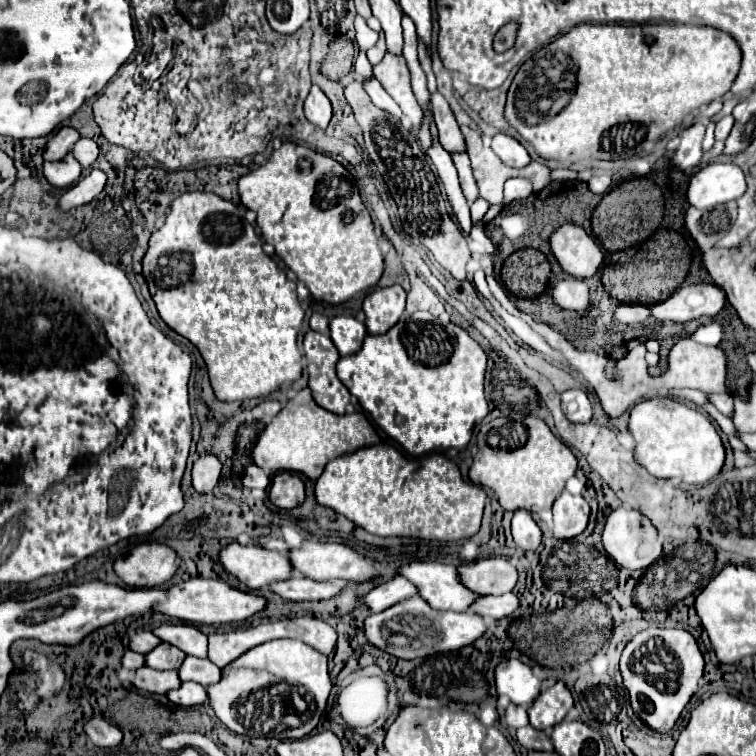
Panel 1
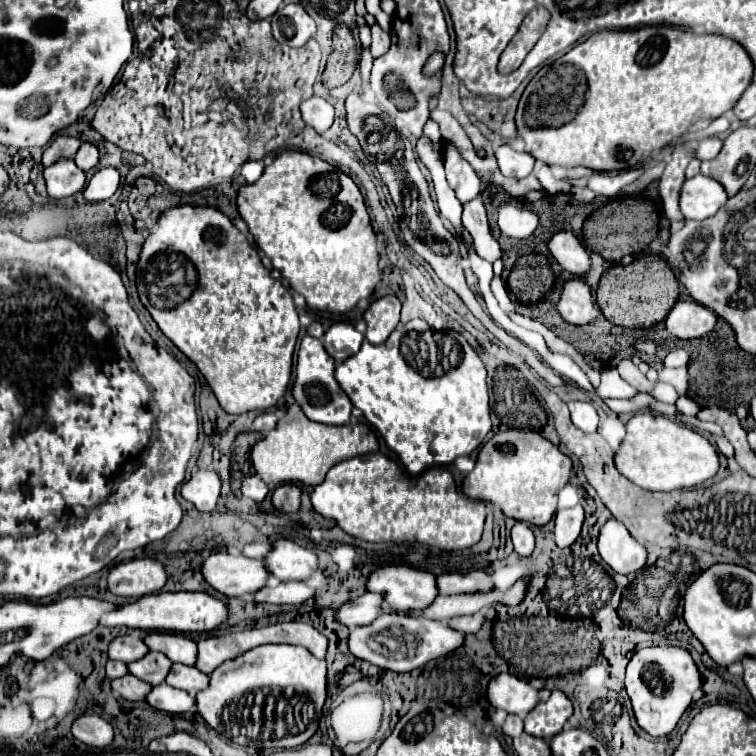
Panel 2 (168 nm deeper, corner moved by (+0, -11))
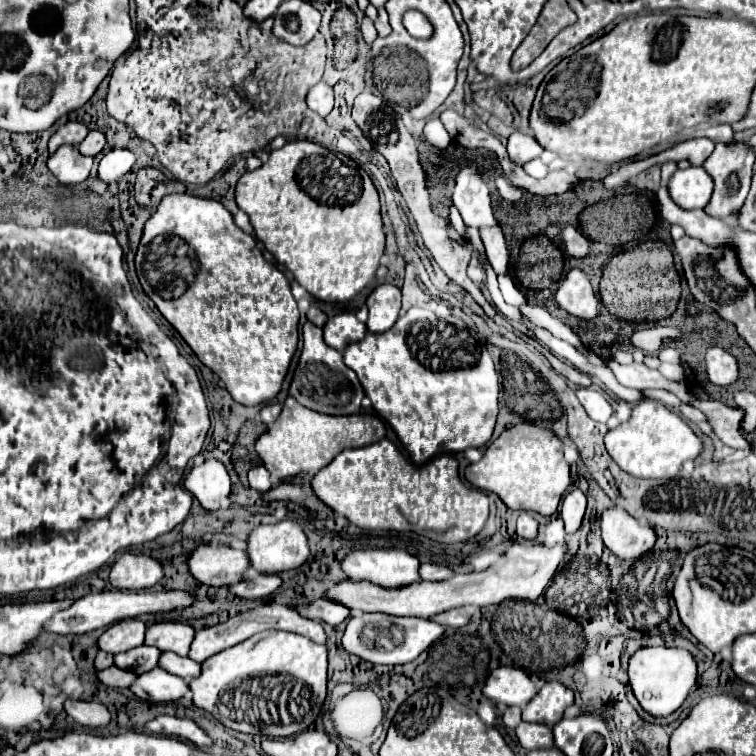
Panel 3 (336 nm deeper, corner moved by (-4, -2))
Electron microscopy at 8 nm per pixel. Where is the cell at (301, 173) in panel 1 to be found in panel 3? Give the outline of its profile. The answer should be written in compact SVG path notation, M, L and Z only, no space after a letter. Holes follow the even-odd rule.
M292 140L280 150L272 150L268 162L258 170L240 176L236 184L236 204L250 216L250 224L254 226L258 240L264 242L266 250L272 252L278 262L282 262L294 274L298 284L302 284L314 298L324 302L346 302L356 296L370 280L374 280L384 254L380 200L370 176L342 152L326 150L324 146L308 140ZM350 176L356 176L360 184L360 192L352 204L342 202L330 206L312 198L310 182L350 182Z

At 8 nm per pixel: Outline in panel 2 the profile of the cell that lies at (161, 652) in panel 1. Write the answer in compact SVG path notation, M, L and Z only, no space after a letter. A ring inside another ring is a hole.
M150 651L142 659L128 665L128 671L132 675L136 675L138 679L152 683L152 685L162 683L166 679L166 675L170 673L170 669L172 669L172 661L158 651Z

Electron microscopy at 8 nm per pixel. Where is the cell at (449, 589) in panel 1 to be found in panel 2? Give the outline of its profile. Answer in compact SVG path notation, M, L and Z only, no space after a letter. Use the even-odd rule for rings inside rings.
M390 565L374 571L366 583L368 591L384 593L394 611L424 611L438 597L436 577L418 567Z

